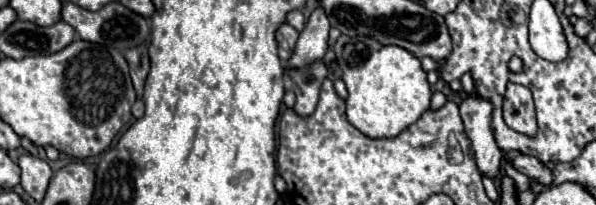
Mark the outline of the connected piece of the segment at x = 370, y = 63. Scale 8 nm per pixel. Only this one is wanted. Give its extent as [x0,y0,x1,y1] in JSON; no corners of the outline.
[333,36,431,138]

